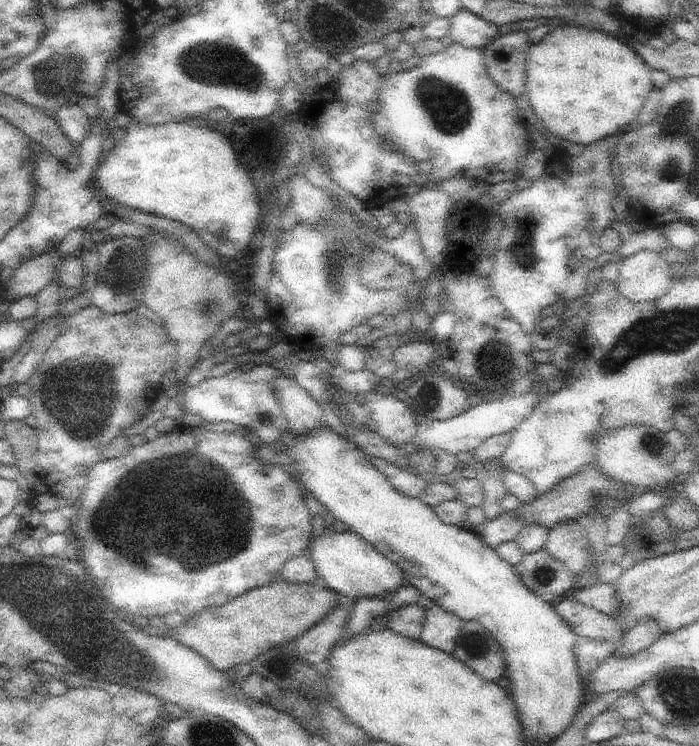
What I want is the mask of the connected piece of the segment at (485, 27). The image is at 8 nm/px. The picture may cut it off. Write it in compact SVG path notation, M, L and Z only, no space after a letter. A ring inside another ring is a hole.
M464 8L451 20L449 36L453 43L464 47L484 49L500 36L498 26Z

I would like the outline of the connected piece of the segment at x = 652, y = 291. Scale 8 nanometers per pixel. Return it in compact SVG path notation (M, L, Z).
M640 250L619 261L616 288L634 304L652 302L670 290L673 271L669 258L652 250Z

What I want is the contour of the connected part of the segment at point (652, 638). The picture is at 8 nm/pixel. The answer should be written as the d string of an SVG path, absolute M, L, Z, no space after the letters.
M646 616L646 620L638 622L633 630L626 633L626 638L622 640L622 644L616 647L613 654L616 656L634 656L642 650L647 650L660 638L662 628L656 620L652 620L650 616Z

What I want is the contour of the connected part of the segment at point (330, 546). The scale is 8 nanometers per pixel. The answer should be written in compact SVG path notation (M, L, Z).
M327 525L320 536L312 536L309 558L316 564L319 579L323 579L330 590L334 590L339 596L356 598L357 602L362 598L376 598L388 592L398 592L400 588L407 586L402 568L376 551L351 529L336 532L332 525Z

